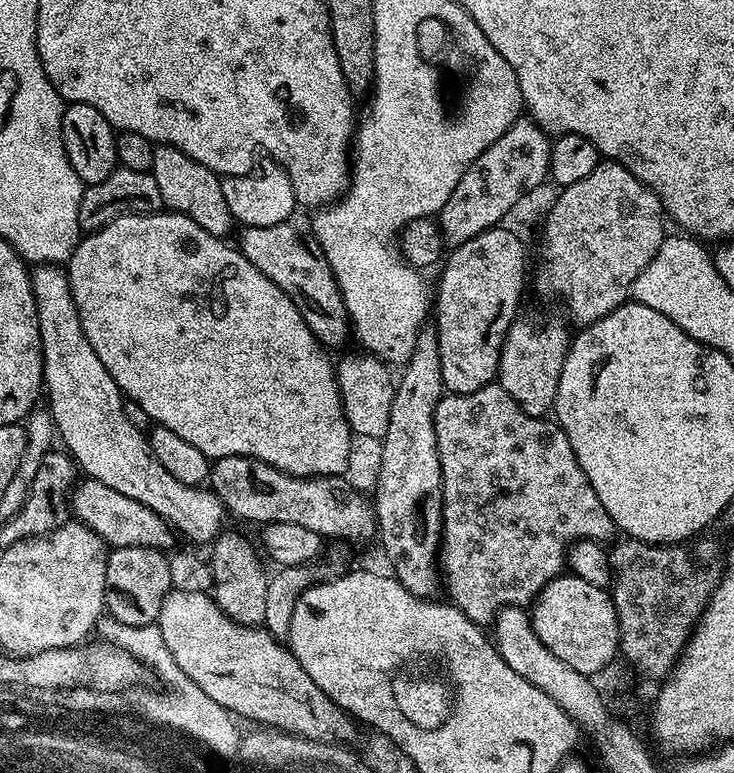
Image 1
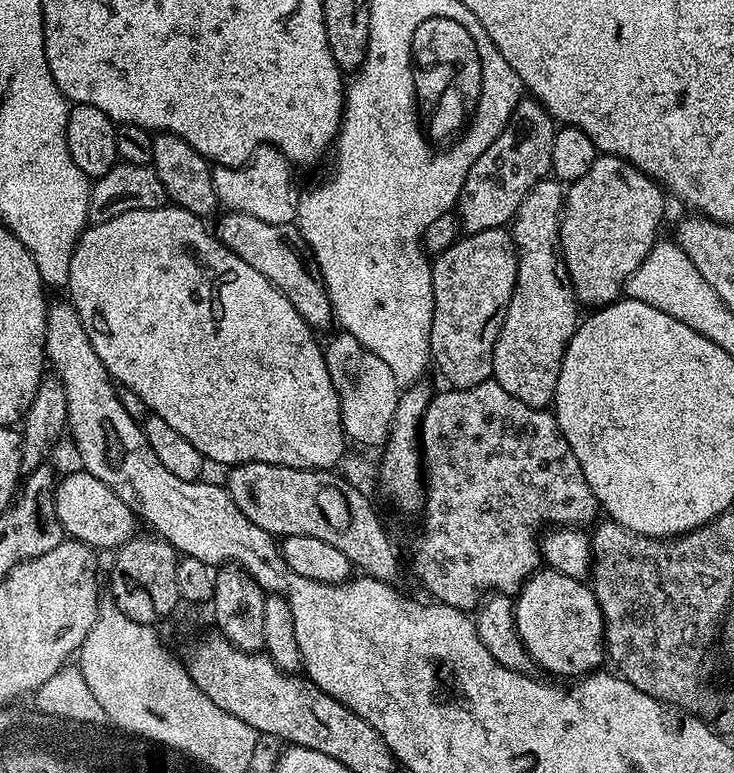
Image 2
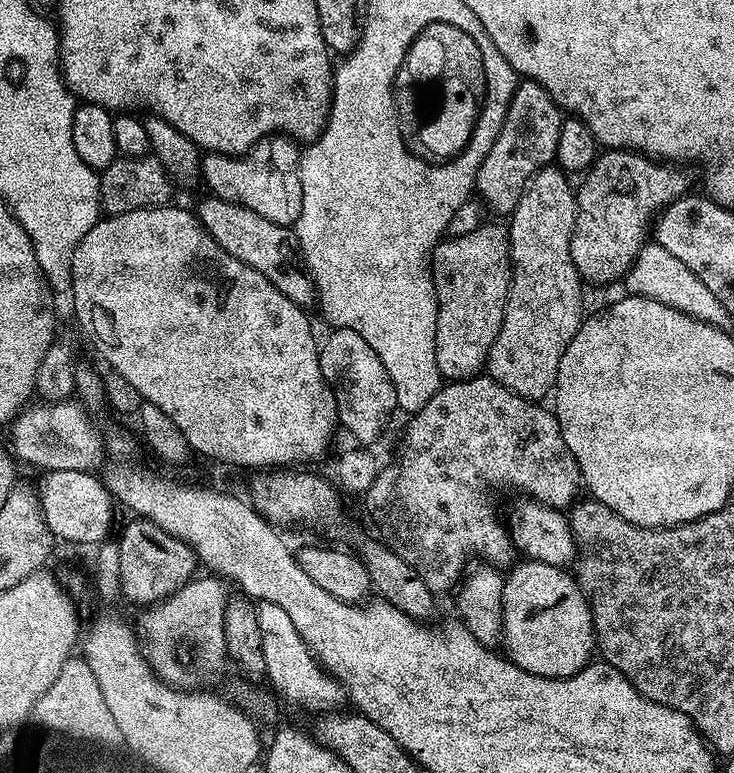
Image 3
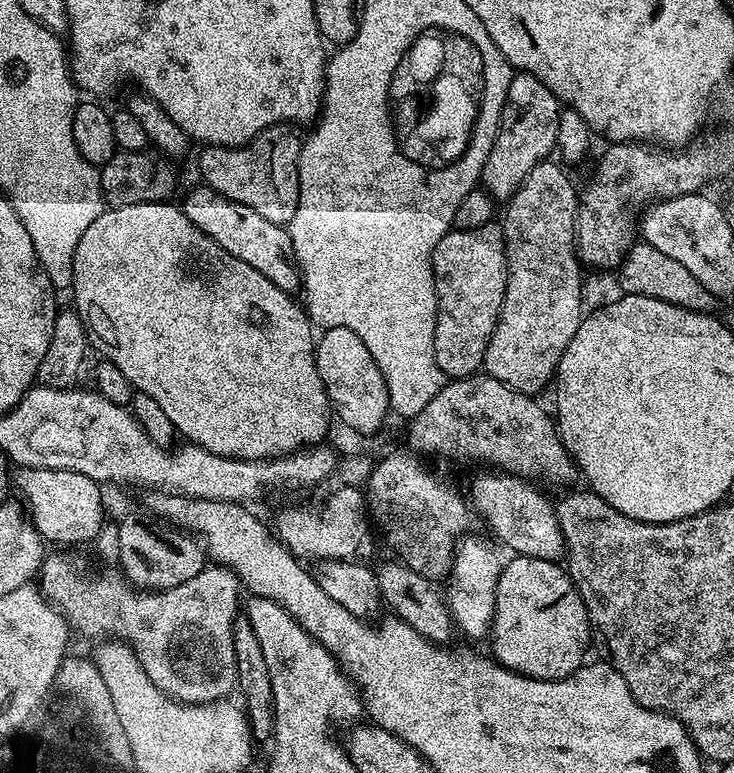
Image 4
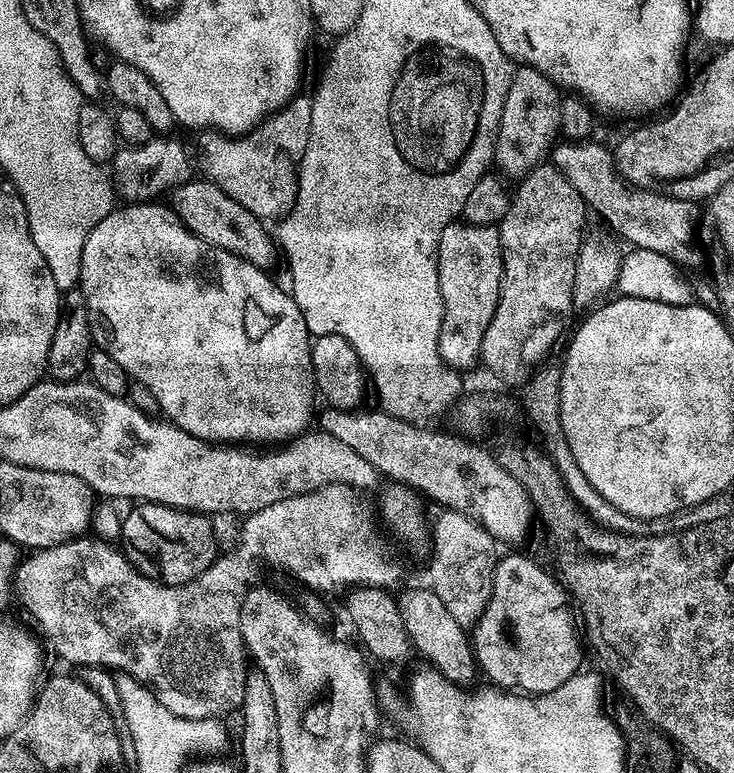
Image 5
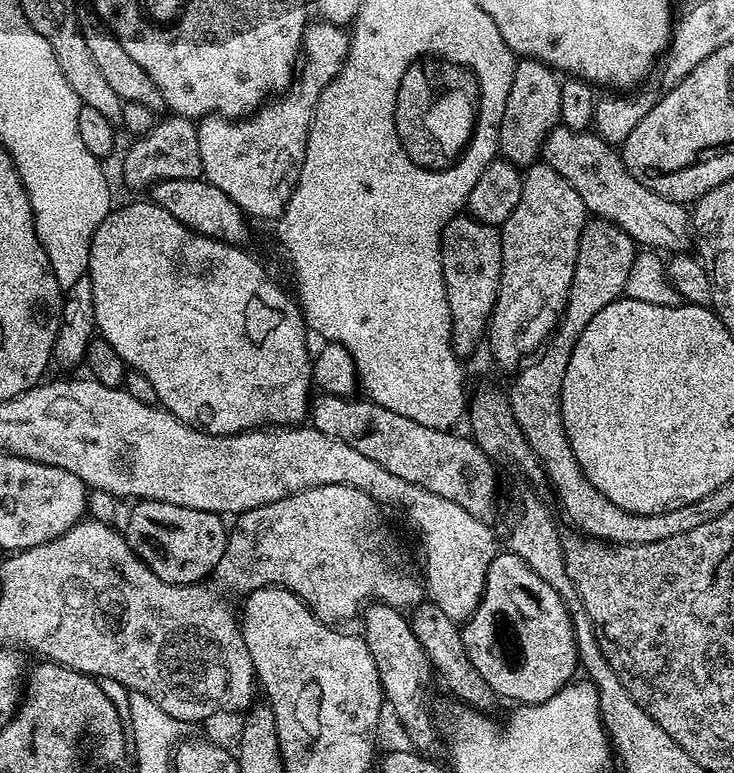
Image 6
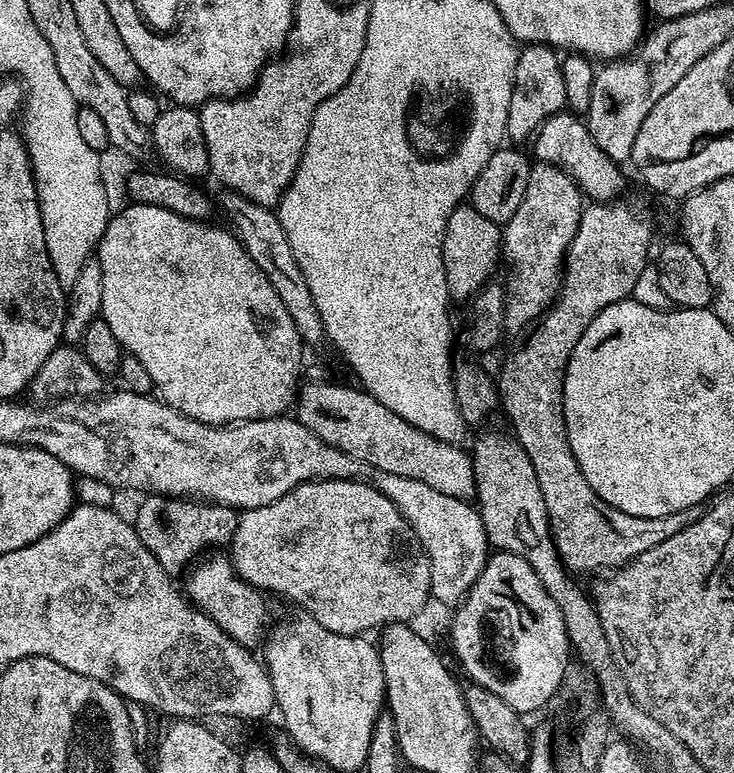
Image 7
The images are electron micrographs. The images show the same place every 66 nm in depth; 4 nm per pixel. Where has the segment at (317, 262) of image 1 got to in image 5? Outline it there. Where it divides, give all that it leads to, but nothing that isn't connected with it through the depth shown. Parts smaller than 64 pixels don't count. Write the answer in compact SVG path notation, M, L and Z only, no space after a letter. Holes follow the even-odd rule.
M193 178L173 189L170 204L180 221L204 241L259 268L272 270L275 266L276 256L278 260L278 244L273 233L271 236L264 229L267 228L265 221L259 216L250 214L246 206L234 202L234 198L226 194L226 190L218 190L218 186L210 183L206 178Z

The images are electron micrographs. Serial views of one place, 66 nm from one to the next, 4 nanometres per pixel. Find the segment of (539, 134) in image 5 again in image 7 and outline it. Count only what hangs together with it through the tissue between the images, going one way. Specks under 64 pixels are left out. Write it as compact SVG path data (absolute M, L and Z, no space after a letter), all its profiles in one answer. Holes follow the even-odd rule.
M529 44L520 48L518 66L514 74L514 90L510 94L507 134L509 141L531 141L536 131L565 107L566 90L560 69L561 63L561 57L546 44Z

